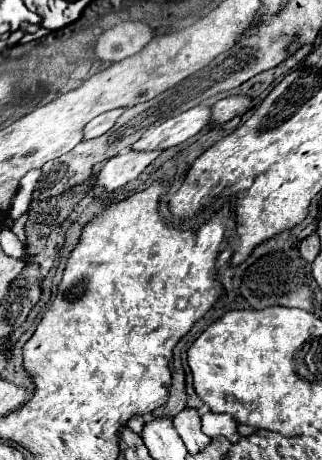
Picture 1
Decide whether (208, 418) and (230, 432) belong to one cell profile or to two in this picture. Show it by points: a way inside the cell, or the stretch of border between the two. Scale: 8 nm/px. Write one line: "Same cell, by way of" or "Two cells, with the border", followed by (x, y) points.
Same cell, by way of (222, 422)

